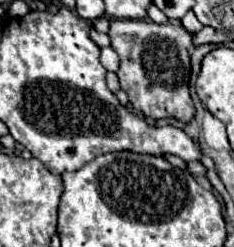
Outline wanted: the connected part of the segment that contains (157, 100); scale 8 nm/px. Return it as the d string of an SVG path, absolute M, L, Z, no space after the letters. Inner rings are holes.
M110 20L108 36L120 56L118 78L130 104L150 120L176 118L184 124L192 122L196 116L188 90L192 34L182 24L172 22L162 26L146 20Z

